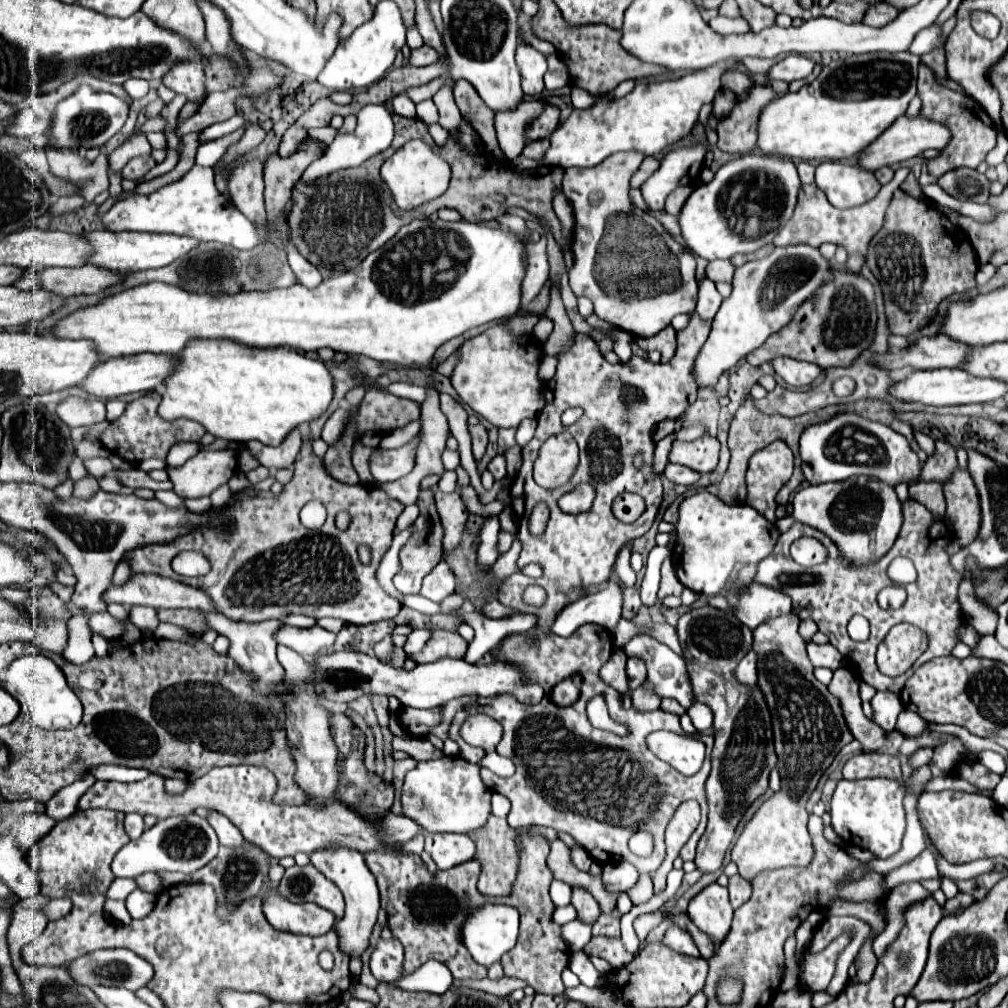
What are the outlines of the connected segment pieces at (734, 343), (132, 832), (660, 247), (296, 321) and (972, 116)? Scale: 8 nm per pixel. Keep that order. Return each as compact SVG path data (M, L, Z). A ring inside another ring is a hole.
M796 244L786 248L774 248L774 252L758 262L746 262L744 266L736 268L734 274L734 290L722 302L712 332L698 352L694 360L692 378L698 388L712 388L716 386L718 378L738 364L738 360L746 358L754 348L762 346L766 338L778 328L784 328L798 306L810 298L820 284L830 280L832 266L822 254L808 244Z
M126 814L124 828L126 828L126 832L128 832L128 836L130 836L132 840L134 840L134 838L138 838L138 836L144 832L142 816L140 816L140 814Z
M618 152L608 156L602 164L592 168L566 168L562 190L566 198L574 206L574 268L570 274L570 286L576 296L586 296L594 304L594 314L602 320L610 322L612 326L626 330L634 336L654 336L662 328L670 324L670 320L678 314L692 314L698 300L698 282L694 278L696 260L694 254L678 244L658 220L650 214L638 210L628 200L630 178L642 164L642 152Z
M414 220L414 222L406 224L390 242L386 242L386 246L372 252L356 268L352 268L352 270L348 270L348 272L344 272L344 274L340 274L332 280L324 280L314 290L310 290L302 284L292 284L288 288L276 288L276 290L268 290L268 292L236 292L236 294L210 296L210 294L186 292L178 286L170 286L170 284L164 284L164 282L148 282L148 284L138 284L134 288L118 292L114 296L106 296L94 306L86 306L86 308L80 308L80 310L72 312L70 316L56 322L52 334L58 336L58 338L70 338L70 340L90 340L100 358L128 356L128 354L142 354L142 352L170 354L172 356L172 354L178 354L190 338L230 338L230 340L238 340L246 346L256 346L256 348L286 346L286 348L298 348L298 350L304 350L304 352L318 350L318 348L332 348L332 350L340 350L340 352L348 352L348 354L370 356L370 358L380 360L380 362L392 362L392 364L400 364L400 366L418 366L420 370L426 370L424 366L428 366L432 362L432 356L434 356L436 348L440 344L444 344L446 340L450 340L454 336L460 336L462 332L466 332L470 328L476 328L476 326L482 326L482 324L488 324L488 322L494 322L494 320L504 320L504 318L516 314L516 310L520 308L520 286L522 286L524 276L526 276L526 268L522 266L524 256L526 256L524 238L514 234L514 232L508 232L508 230L492 230L492 228L472 224L472 222L466 222L466 220L458 220L458 222Z
M920 64L918 96L922 100L920 116L926 120L944 124L952 134L950 142L940 150L940 154L936 158L928 160L928 172L934 178L940 178L942 174L946 174L954 168L962 168L962 166L976 168L980 162L984 162L986 154L996 146L996 128L994 128L994 122L990 120L990 116L982 110L982 106L974 98L966 96L964 92L942 88L926 64Z

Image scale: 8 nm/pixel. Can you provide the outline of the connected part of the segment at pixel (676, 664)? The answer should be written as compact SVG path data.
M638 634L634 638L630 638L622 650L626 652L626 656L642 656L642 660L646 660L648 666L648 678L646 682L652 686L652 692L660 698L676 698L684 710L688 710L694 704L694 692L692 692L692 684L688 678L688 670L686 670L686 662L674 654L666 644L658 642L656 638L648 636L648 634Z

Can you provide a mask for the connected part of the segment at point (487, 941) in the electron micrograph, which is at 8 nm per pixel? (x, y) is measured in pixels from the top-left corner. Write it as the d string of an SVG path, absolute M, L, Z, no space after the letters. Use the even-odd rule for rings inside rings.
M482 904L480 908L474 908L474 912L470 912L470 916L464 920L460 936L472 958L478 964L490 966L500 960L504 952L514 948L518 938L518 910L506 904Z

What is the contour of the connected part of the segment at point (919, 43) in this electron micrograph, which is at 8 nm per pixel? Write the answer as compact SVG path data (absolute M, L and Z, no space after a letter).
M928 26L926 30L920 30L920 34L916 36L916 40L914 40L912 46L910 46L910 52L922 56L922 54L938 48L940 44L944 44L944 42L940 40L940 28L938 28L938 26Z

